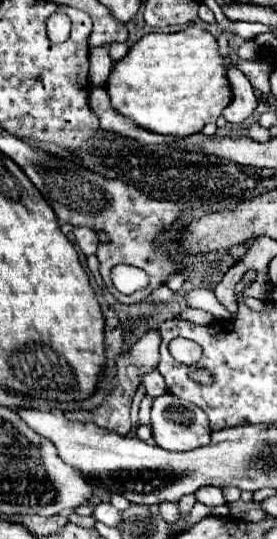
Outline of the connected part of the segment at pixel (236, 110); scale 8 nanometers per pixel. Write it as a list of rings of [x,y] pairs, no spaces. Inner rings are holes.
[[[221,35],[217,39],[217,43],[219,43],[219,53],[225,61],[227,81],[229,81],[229,89],[231,89],[231,95],[233,95],[231,103],[223,111],[223,117],[231,123],[243,123],[253,113],[253,109],[257,107],[257,97],[255,97],[255,91],[253,91],[251,83],[245,79],[245,75],[233,65],[231,55],[229,55],[227,37]]]

